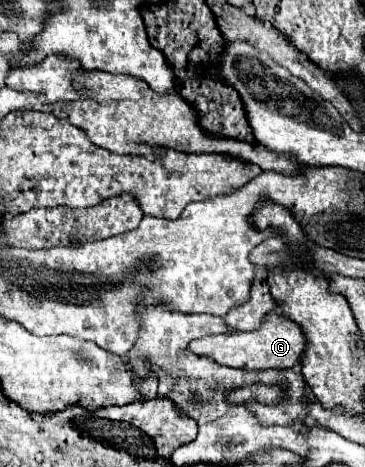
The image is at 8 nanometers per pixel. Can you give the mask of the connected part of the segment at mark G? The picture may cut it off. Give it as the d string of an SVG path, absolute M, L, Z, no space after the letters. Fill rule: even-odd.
M268 314L262 322L260 330L254 332L234 332L234 334L218 334L206 336L190 344L190 350L198 356L208 356L222 366L242 368L242 370L270 370L270 368L292 368L300 362L302 350L306 350L306 338L296 322L282 314Z

